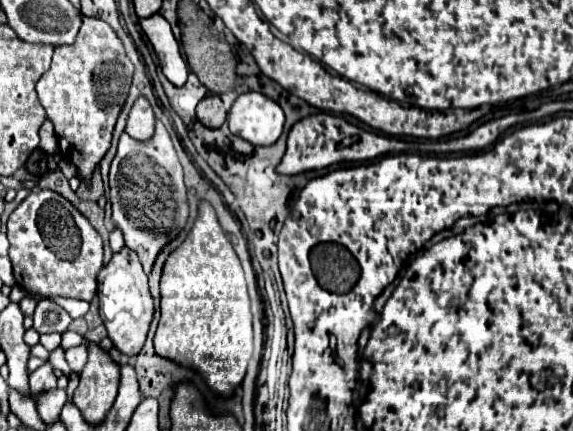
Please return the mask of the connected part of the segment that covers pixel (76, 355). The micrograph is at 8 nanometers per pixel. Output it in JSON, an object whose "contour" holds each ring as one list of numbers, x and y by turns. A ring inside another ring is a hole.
{"contour":[[84,344,66,350,66,362,70,364,70,368,72,368,74,372,80,374,82,368,84,368,84,364,86,364,86,360,88,360,88,352,86,352,86,346,84,346]]}

